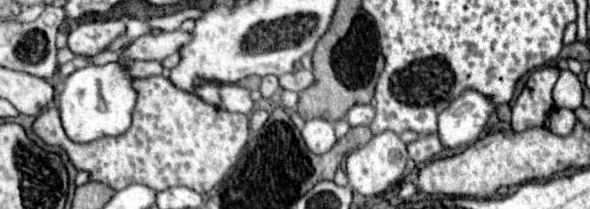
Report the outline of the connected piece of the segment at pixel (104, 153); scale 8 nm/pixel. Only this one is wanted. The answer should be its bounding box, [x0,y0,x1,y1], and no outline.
[31,75,249,193]

